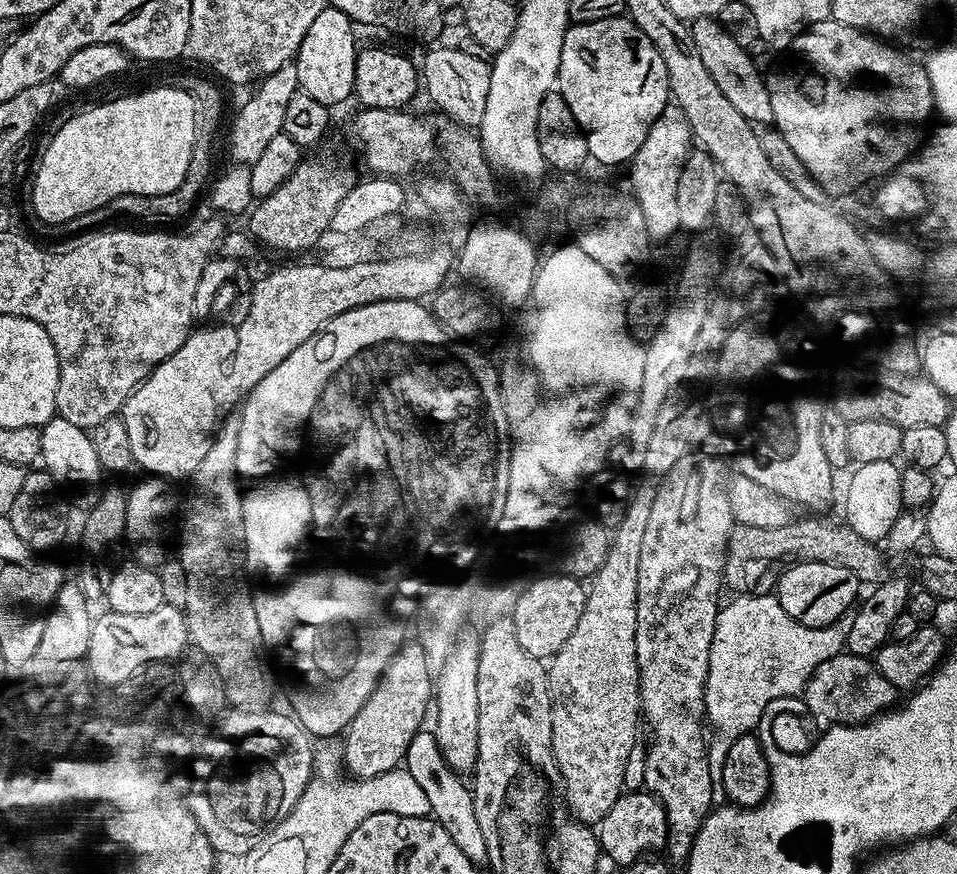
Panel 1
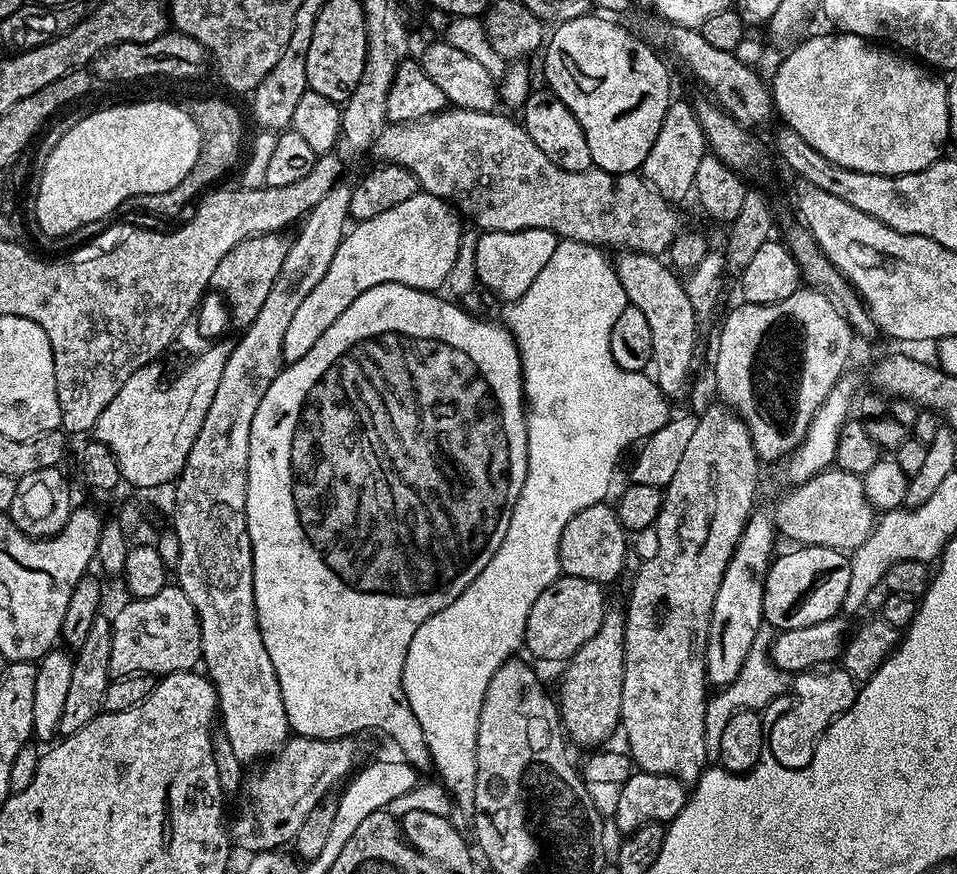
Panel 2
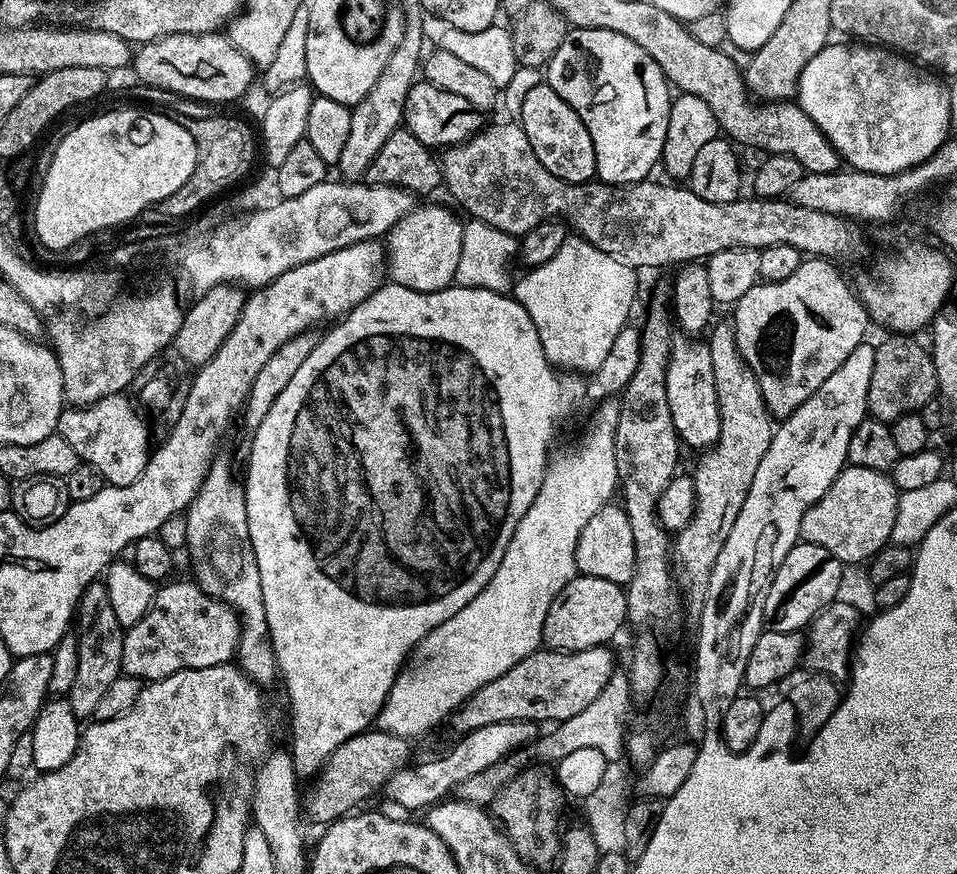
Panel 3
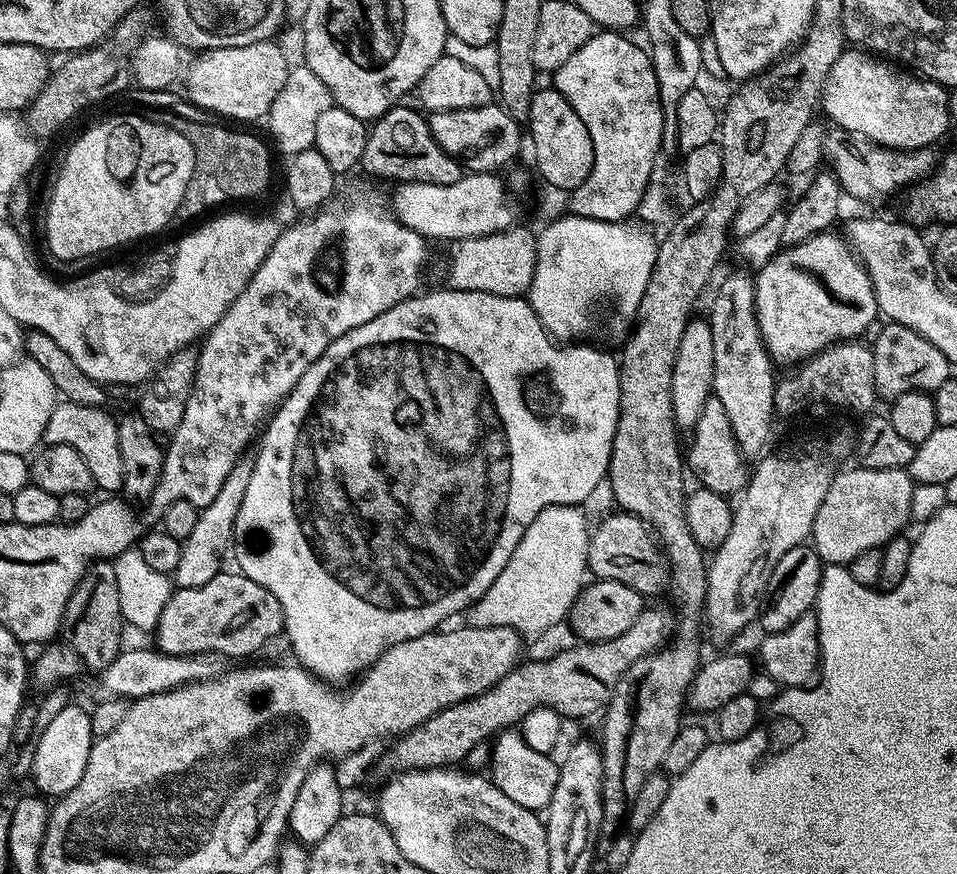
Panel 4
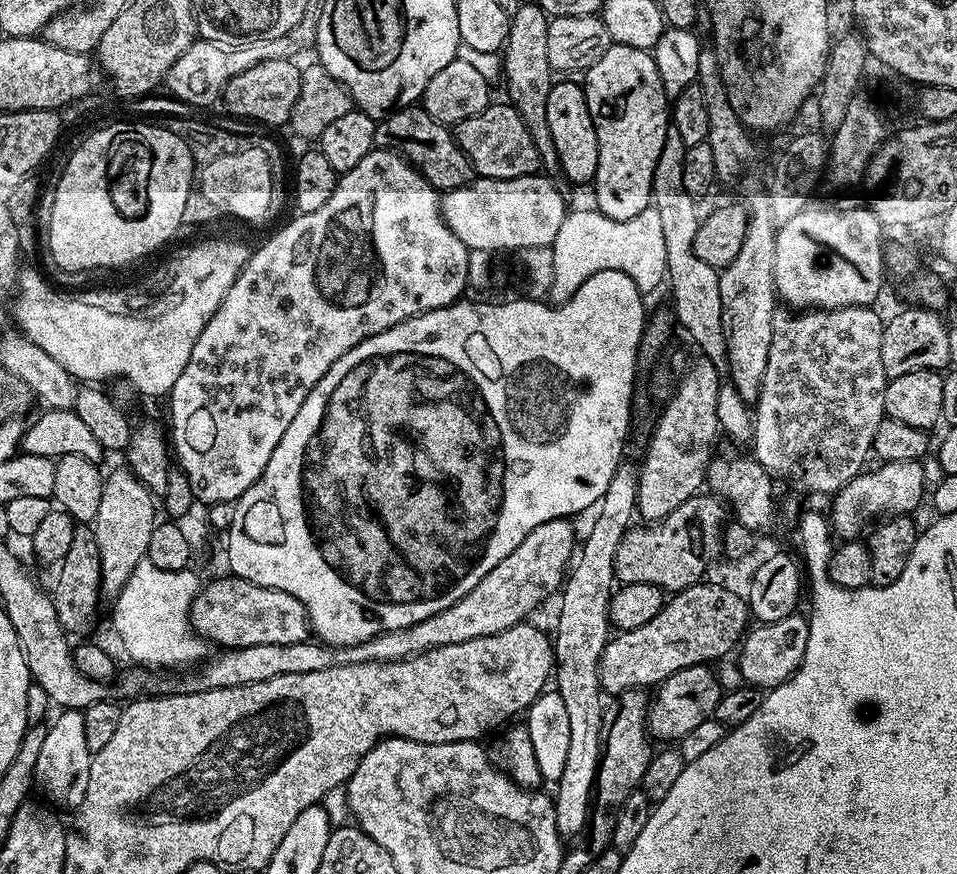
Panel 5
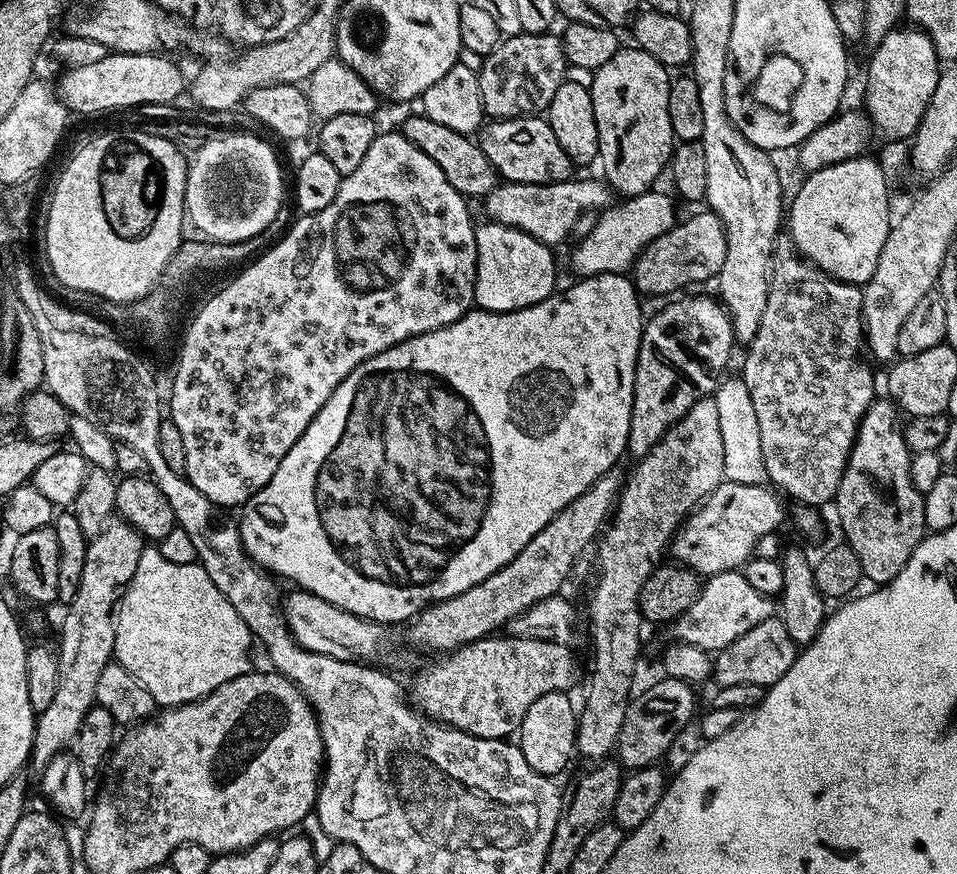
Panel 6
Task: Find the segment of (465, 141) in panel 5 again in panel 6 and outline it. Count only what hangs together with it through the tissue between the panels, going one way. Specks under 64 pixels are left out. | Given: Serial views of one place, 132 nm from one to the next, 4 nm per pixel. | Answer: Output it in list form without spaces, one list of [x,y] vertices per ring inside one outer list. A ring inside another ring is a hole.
[[[543,115],[519,116],[505,120],[489,119],[478,133],[482,154],[490,158],[497,177],[510,184],[553,184],[573,179],[574,165],[571,158],[558,146],[554,130]]]

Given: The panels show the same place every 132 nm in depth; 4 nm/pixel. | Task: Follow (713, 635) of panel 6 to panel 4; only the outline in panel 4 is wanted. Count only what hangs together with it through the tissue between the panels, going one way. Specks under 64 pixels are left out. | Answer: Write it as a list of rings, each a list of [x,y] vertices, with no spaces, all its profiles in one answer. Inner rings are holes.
[[[645,607],[643,614],[626,630],[613,640],[577,643],[577,648],[560,652],[552,661],[532,660],[521,662],[515,670],[506,674],[488,692],[478,694],[466,702],[458,702],[434,718],[426,718],[422,726],[405,732],[395,741],[392,749],[386,752],[386,760],[396,770],[414,768],[447,768],[467,761],[470,752],[485,742],[491,741],[497,733],[519,725],[536,708],[553,708],[559,716],[592,716],[607,708],[608,699],[614,694],[622,674],[638,658],[657,652],[670,639],[668,633],[668,612],[664,608]]]

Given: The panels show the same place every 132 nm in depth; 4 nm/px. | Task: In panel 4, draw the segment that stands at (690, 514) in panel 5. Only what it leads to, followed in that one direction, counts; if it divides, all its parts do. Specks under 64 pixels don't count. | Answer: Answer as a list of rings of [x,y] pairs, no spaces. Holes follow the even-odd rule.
[[[616,510],[600,525],[591,529],[588,538],[588,570],[597,580],[622,582],[630,590],[638,590],[641,596],[651,598],[668,587],[668,562],[657,537],[644,521],[629,512]]]

